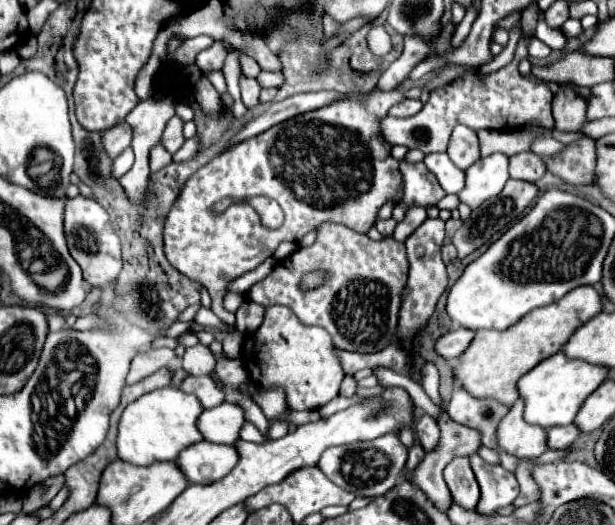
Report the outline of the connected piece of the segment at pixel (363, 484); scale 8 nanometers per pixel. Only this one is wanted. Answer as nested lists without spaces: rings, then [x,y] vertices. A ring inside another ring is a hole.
[[[381,436],[373,442],[357,442],[349,446],[333,446],[323,452],[317,466],[329,476],[331,482],[345,488],[347,492],[361,498],[377,498],[391,490],[403,472],[407,460],[407,448],[399,442],[397,436]]]

